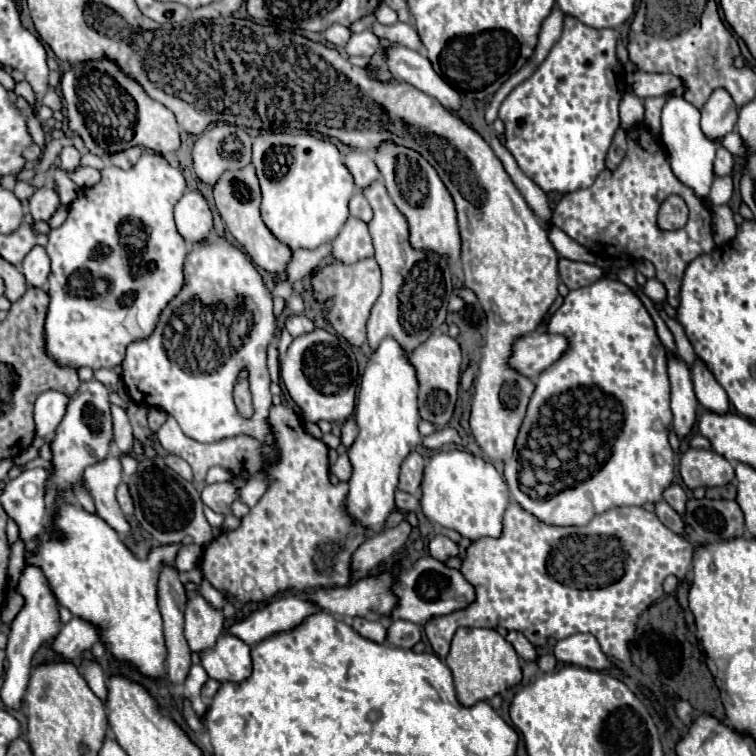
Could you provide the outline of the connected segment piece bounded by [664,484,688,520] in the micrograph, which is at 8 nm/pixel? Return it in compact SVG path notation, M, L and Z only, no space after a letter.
M672 484L666 492L664 492L664 500L682 516L682 520L684 520L684 504L686 504L686 492L678 486L678 484Z

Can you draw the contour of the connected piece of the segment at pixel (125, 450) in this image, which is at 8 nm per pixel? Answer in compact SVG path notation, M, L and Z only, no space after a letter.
M112 406L112 418L114 418L114 444L122 454L130 454L134 446L132 426L128 422L128 414L120 406Z

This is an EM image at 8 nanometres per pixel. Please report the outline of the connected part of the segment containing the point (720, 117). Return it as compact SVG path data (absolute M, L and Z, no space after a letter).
M714 90L702 108L702 132L712 140L724 138L736 126L736 110L738 108L726 90Z

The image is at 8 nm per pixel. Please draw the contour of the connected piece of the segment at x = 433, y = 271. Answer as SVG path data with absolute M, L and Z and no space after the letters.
M376 180L368 188L360 190L374 210L374 218L368 224L372 244L374 244L374 258L382 272L382 292L372 306L368 318L368 344L370 350L376 350L380 340L392 336L404 352L416 350L428 336L440 328L448 314L448 300L452 296L452 272L448 262L434 252L418 252L408 244L408 224L400 210L392 204L384 182Z

